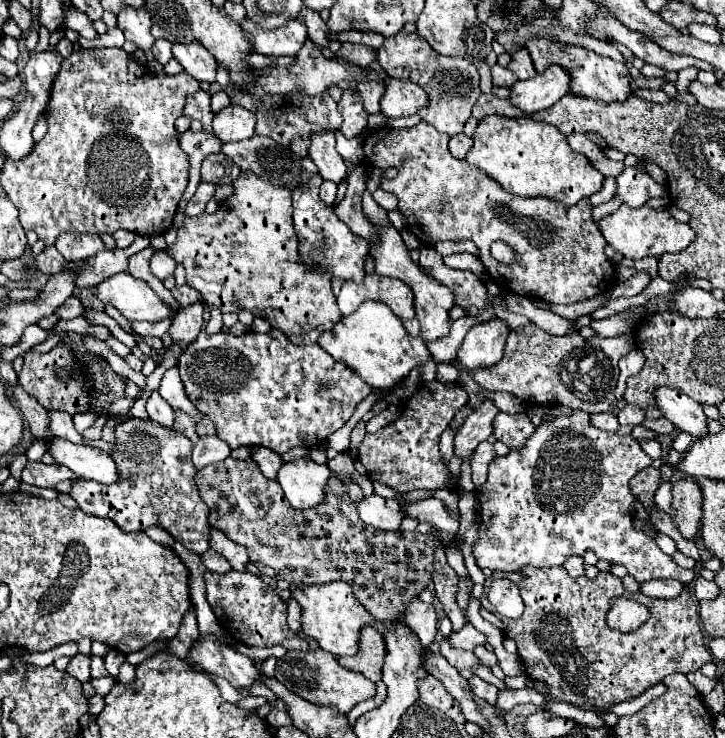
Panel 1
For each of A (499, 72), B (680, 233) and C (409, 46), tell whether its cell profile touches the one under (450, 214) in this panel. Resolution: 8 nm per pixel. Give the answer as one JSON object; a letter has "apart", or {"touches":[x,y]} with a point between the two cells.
{"A":"apart","B":{"touches":[601,232]},"C":{"touches":[436,128]}}

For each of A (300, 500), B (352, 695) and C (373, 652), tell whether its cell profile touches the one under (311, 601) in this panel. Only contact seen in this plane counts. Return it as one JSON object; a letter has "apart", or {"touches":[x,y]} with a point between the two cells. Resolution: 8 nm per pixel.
{"A":"apart","B":{"touches":[328,652]},"C":{"touches":[358,642]}}

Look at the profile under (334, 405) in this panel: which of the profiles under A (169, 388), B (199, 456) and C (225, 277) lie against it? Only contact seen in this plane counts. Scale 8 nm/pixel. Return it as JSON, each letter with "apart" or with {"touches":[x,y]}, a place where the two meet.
{"A":{"touches":[186,394]},"B":{"touches":[224,441]},"C":{"touches":[278,328]}}

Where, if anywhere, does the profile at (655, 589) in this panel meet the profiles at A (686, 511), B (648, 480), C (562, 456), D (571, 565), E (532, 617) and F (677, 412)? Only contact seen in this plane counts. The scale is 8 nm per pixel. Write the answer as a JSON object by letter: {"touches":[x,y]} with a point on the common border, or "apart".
{"A":"apart","B":"apart","C":{"touches":[663,579]},"D":"apart","E":{"touches":[662,598]},"F":"apart"}

